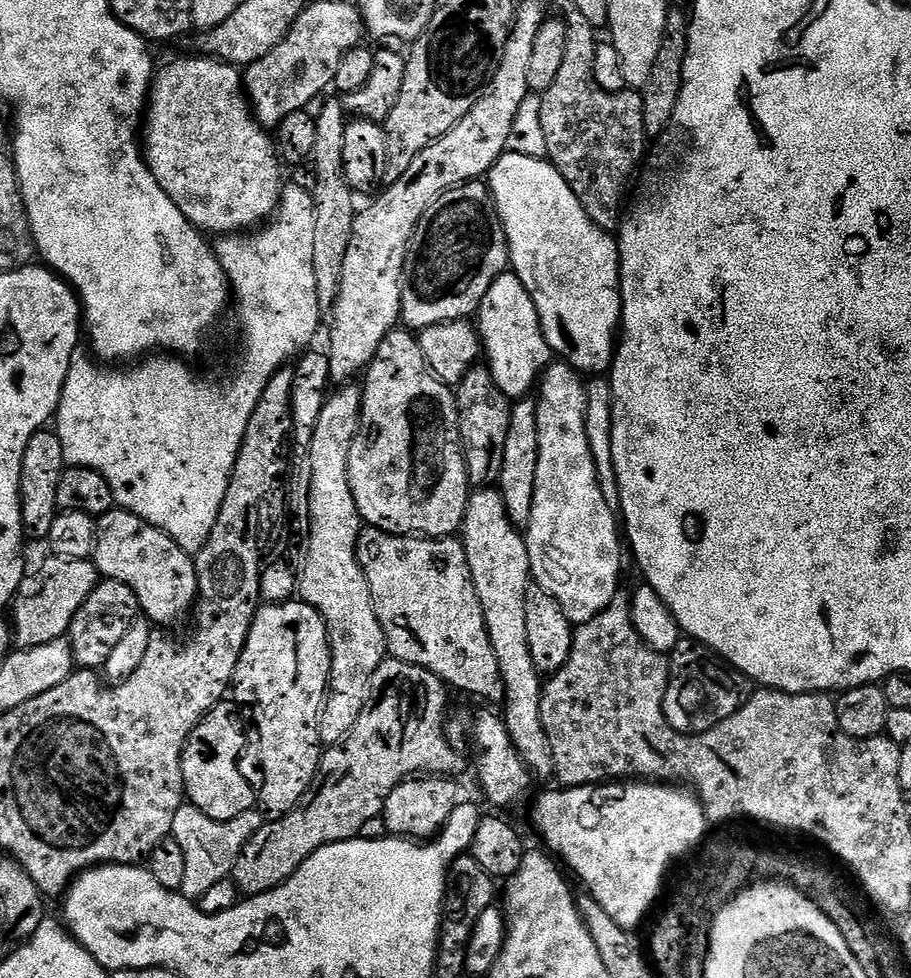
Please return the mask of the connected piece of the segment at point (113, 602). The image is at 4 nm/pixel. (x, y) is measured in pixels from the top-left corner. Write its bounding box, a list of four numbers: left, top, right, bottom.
[70,579,140,670]

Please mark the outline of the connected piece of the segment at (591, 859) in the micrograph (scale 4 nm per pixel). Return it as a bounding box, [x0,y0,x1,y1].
[532,782,710,930]

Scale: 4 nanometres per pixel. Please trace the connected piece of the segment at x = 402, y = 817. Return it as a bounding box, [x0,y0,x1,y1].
[382,774,461,842]

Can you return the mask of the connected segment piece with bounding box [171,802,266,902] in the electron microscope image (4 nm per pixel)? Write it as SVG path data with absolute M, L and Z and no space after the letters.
M185 802L178 810L178 814L174 814L171 835L171 839L176 840L178 846L182 848L183 861L186 864L186 872L179 889L180 895L185 896L187 900L199 902L218 882L229 879L246 842L250 842L250 838L258 834L264 823L266 816L260 810L238 814L238 818L215 820Z

